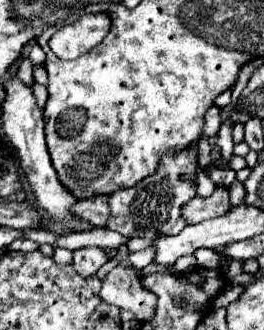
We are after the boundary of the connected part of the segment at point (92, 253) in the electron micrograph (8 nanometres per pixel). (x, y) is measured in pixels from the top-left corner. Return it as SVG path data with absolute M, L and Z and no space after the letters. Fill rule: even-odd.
M84 247L74 251L74 269L82 277L96 275L96 271L108 261L108 255L100 247Z

